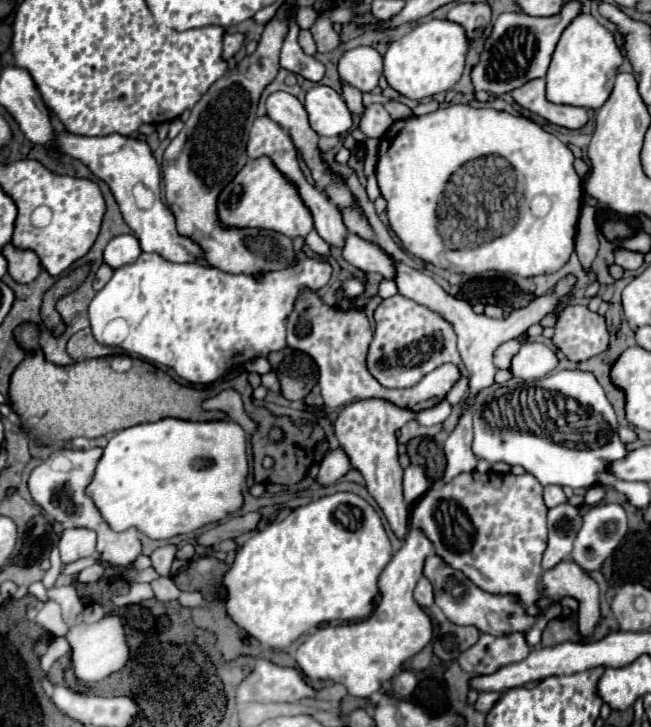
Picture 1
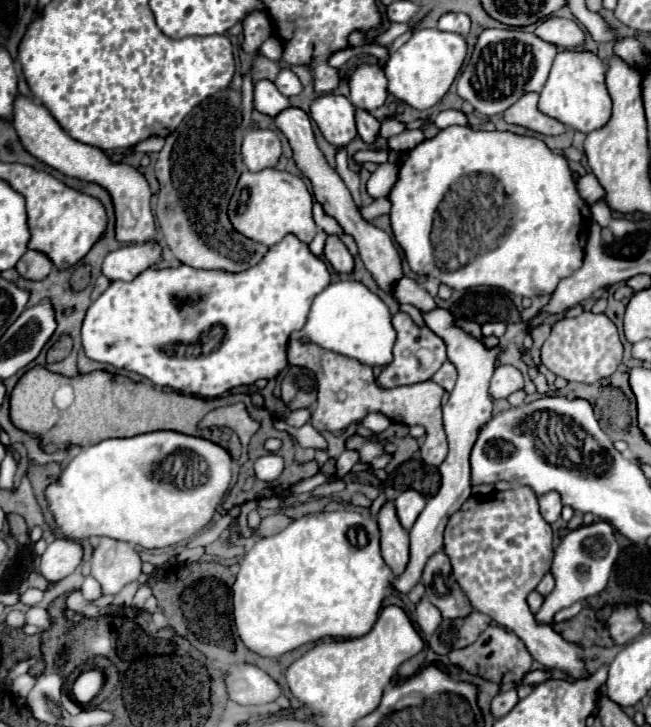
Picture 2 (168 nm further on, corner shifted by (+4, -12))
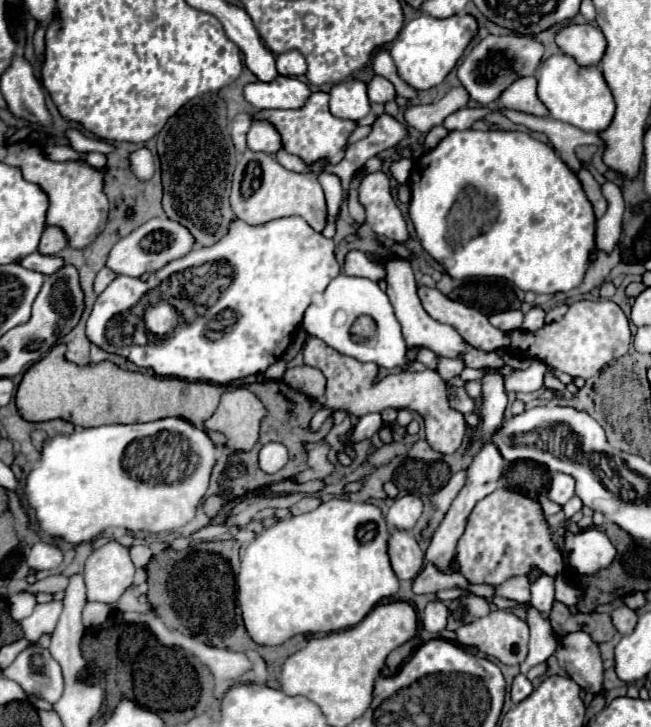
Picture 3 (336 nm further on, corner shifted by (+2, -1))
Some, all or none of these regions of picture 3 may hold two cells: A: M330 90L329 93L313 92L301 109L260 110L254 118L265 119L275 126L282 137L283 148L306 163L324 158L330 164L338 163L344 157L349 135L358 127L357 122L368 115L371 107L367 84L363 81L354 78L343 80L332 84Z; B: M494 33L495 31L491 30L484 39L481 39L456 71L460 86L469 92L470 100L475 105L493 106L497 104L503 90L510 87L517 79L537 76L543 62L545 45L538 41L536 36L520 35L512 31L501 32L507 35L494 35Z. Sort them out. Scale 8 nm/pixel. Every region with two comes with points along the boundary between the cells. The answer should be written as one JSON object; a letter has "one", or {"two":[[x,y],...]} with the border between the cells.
{"A":{"two":[[328,93],[328,109],[339,118],[356,122]]},"B":"one"}

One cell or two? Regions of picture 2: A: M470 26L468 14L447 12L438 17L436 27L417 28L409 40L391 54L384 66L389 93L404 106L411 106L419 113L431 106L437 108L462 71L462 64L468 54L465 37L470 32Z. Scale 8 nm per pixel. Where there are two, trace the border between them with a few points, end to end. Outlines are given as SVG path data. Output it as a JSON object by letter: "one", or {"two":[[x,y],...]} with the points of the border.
{"A":{"two":[[436,28],[460,33],[464,37]]}}

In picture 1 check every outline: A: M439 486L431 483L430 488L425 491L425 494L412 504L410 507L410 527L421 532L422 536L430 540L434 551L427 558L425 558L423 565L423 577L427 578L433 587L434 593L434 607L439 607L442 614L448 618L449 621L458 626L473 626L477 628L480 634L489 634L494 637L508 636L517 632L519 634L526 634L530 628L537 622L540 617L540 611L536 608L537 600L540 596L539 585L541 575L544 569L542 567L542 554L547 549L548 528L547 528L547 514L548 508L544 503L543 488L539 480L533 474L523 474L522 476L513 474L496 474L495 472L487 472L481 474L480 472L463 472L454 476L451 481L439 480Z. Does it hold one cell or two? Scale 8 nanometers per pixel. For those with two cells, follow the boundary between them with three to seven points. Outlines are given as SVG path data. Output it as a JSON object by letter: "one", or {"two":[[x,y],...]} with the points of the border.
{"A":{"two":[[433,552],[482,589],[492,593],[514,593],[530,612],[539,614]]}}

